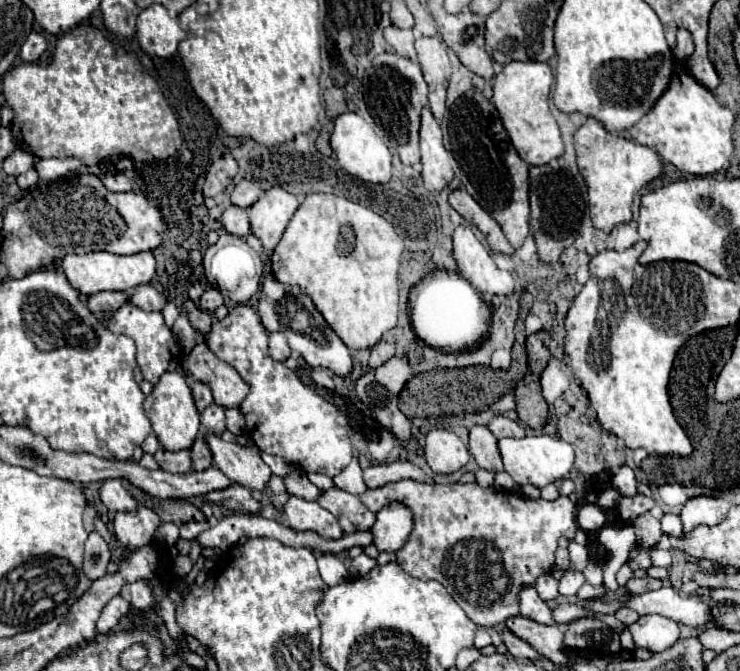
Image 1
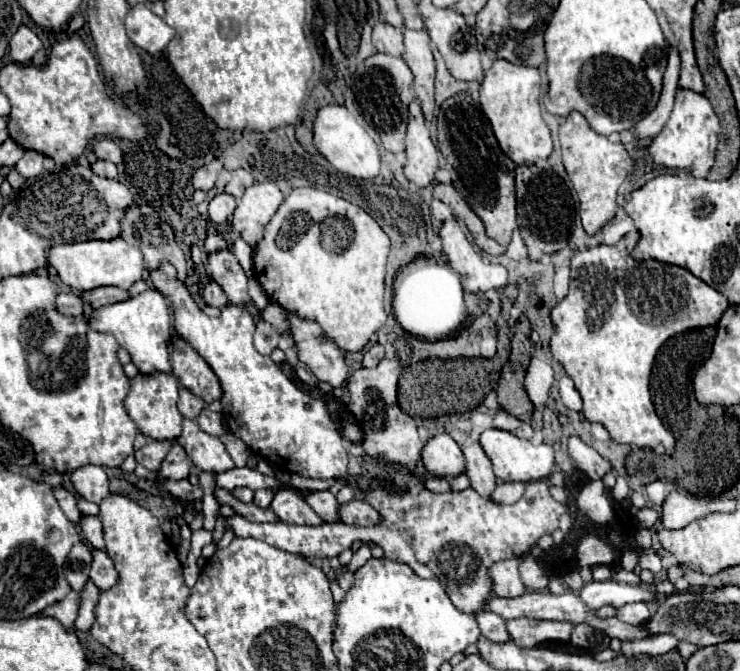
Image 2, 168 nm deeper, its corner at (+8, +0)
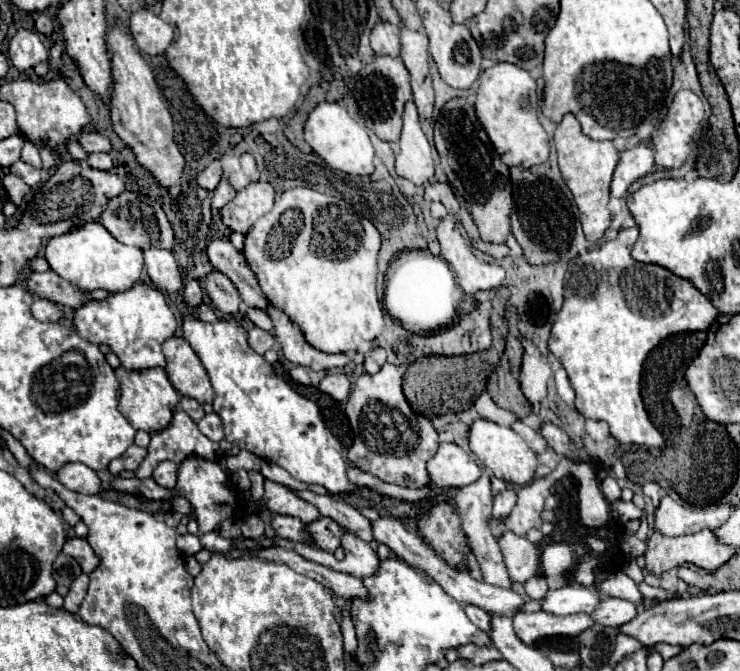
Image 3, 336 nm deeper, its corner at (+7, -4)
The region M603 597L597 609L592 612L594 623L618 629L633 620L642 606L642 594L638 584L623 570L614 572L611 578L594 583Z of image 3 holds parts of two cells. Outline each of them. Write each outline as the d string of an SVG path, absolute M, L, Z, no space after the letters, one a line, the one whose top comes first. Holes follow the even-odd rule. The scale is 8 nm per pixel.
M623 570L614 572L613 576L604 582L594 583L594 587L597 587L603 596L629 600L635 605L642 606L643 597L638 584Z
M603 596L597 609L592 612L594 623L618 629L638 614L640 606L621 598Z

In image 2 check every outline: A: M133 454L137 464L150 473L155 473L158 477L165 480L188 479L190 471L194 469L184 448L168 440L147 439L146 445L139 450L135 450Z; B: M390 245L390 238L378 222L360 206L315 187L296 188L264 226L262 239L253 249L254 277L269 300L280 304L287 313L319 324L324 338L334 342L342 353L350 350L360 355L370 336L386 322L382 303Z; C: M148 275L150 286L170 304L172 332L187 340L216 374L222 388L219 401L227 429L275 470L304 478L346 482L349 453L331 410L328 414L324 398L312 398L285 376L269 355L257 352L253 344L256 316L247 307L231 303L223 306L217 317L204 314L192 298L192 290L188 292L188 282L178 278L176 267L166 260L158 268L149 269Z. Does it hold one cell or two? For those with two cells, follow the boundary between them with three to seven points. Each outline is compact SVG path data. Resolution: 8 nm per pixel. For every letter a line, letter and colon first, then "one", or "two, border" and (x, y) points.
A: two, border (173, 444), (161, 460), (161, 464), (155, 470), (155, 473)
B: one
C: one

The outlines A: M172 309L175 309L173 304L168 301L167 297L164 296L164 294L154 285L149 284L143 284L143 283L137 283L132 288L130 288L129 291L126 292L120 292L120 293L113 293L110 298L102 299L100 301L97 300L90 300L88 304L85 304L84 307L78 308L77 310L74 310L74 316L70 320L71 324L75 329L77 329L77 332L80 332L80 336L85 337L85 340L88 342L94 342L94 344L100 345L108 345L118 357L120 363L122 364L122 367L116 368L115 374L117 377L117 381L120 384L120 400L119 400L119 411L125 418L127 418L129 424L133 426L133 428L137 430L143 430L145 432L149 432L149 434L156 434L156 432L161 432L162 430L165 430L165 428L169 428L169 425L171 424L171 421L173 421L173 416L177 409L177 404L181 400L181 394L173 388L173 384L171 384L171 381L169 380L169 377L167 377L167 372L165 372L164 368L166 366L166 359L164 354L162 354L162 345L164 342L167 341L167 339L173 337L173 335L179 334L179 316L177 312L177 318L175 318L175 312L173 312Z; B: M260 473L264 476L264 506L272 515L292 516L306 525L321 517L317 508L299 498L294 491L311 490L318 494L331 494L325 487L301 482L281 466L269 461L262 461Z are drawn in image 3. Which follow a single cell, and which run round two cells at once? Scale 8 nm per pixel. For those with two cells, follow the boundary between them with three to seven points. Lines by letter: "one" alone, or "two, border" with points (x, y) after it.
A: two, border (122, 367), (134, 370), (144, 370), (157, 366), (163, 368)
B: two, border (264, 479), (282, 483), (294, 490)

